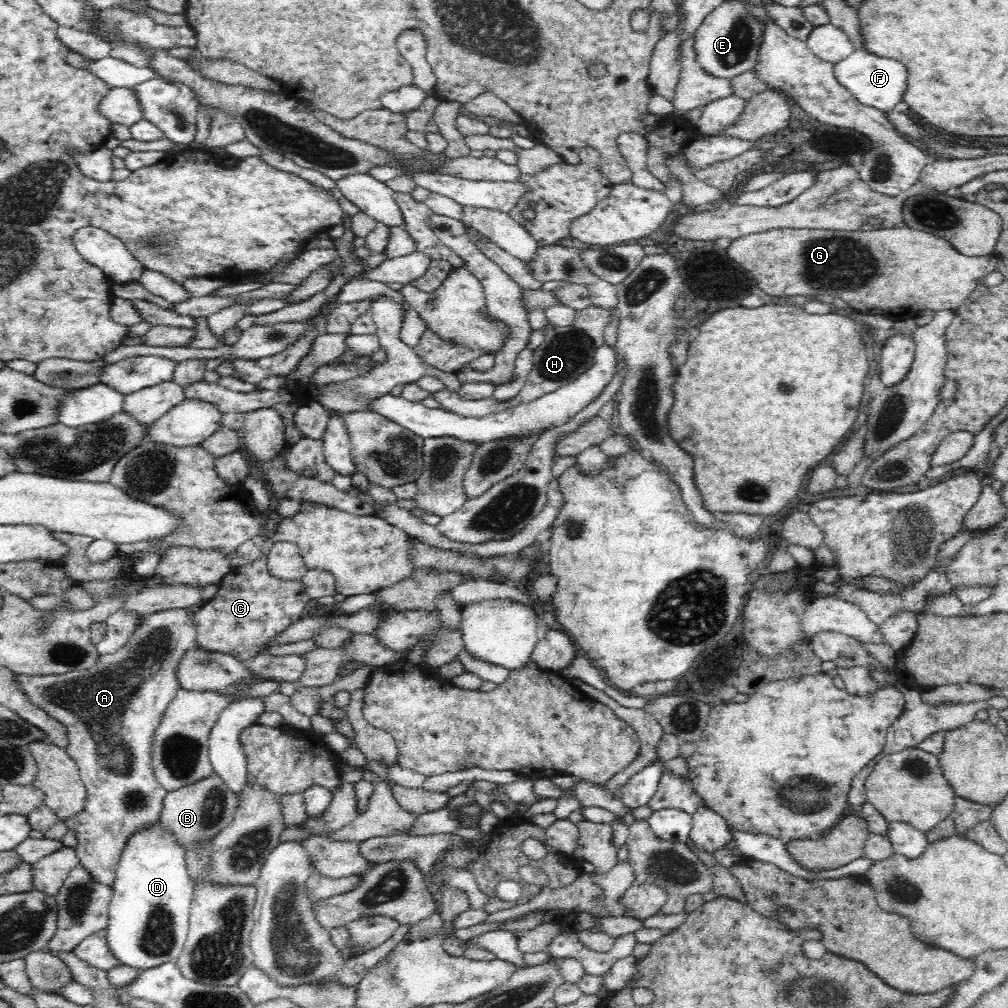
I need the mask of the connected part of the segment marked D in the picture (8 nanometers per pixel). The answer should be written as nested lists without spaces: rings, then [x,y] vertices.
[[[159,824],[130,836],[113,885],[107,943],[119,964],[136,970],[176,962],[189,932],[194,883],[187,870],[186,850]]]

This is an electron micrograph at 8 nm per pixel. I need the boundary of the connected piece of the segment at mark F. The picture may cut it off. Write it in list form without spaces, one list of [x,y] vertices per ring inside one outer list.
[[[866,48],[855,49],[844,61],[836,63],[834,74],[860,103],[883,111],[892,110],[898,102],[902,102],[908,86],[908,70],[902,62],[872,54]]]

